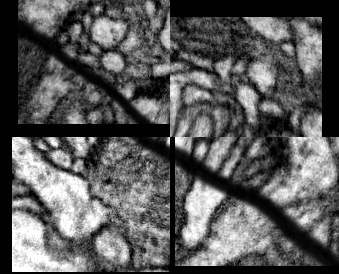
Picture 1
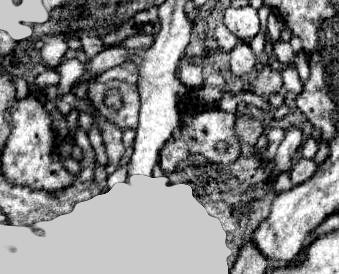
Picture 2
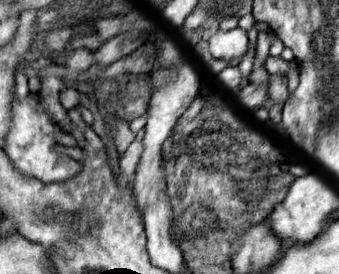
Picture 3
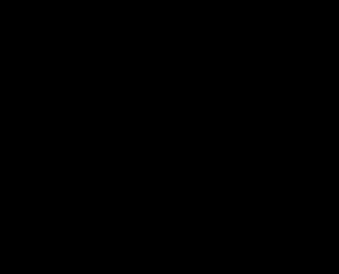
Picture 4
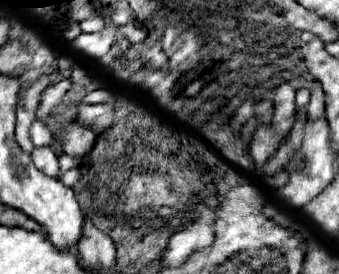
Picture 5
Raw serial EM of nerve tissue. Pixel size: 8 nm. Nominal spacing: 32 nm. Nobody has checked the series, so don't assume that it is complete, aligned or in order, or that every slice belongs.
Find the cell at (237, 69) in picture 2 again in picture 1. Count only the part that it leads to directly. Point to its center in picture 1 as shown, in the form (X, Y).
(112, 62)

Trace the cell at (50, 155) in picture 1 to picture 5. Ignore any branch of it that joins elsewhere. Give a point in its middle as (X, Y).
(44, 159)

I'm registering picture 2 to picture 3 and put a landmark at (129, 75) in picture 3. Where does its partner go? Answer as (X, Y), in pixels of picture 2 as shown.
(118, 83)

